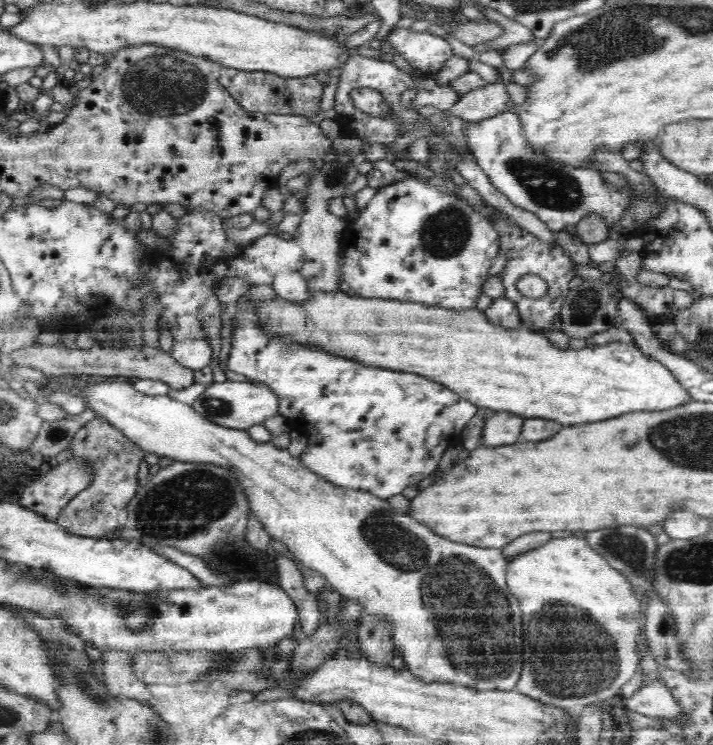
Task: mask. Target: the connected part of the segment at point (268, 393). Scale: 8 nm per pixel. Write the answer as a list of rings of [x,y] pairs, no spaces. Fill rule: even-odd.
[[[213,381],[207,389],[195,400],[192,408],[202,415],[202,418],[217,425],[233,429],[246,430],[254,424],[263,424],[266,418],[279,415],[280,395],[273,387],[260,381]]]

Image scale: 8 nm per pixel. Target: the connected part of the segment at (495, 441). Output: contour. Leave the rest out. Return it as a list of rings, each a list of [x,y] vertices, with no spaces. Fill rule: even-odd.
[[[497,411],[486,420],[484,445],[498,446],[515,443],[520,438],[524,417],[510,411]]]

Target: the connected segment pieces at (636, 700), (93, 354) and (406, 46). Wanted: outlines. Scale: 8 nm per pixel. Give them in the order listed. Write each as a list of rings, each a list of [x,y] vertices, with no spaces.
[[[657,679],[647,683],[630,699],[625,701],[626,708],[649,717],[670,718],[675,720],[678,707],[665,686]]]
[[[97,342],[90,350],[68,349],[64,346],[45,346],[34,343],[31,346],[23,346],[17,350],[12,350],[9,355],[11,362],[22,367],[31,367],[43,372],[52,378],[60,376],[80,374],[100,375],[100,376],[126,376],[131,381],[156,380],[167,384],[172,390],[188,390],[190,386],[196,384],[194,371],[180,366],[178,361],[170,354],[162,351],[160,347],[152,348],[142,346],[141,349],[134,350],[108,350]]]
[[[395,30],[390,34],[389,42],[420,74],[433,79],[442,72],[453,54],[448,41],[434,40],[427,31]]]

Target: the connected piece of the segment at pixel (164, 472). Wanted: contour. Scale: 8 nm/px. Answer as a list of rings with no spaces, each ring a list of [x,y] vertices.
[[[175,460],[174,464],[158,470],[150,482],[136,490],[136,494],[125,509],[126,524],[121,526],[120,538],[138,541],[144,546],[158,543],[180,548],[189,554],[203,556],[205,553],[215,556],[219,542],[242,540],[248,522],[249,492],[234,467],[220,465],[215,462]]]

